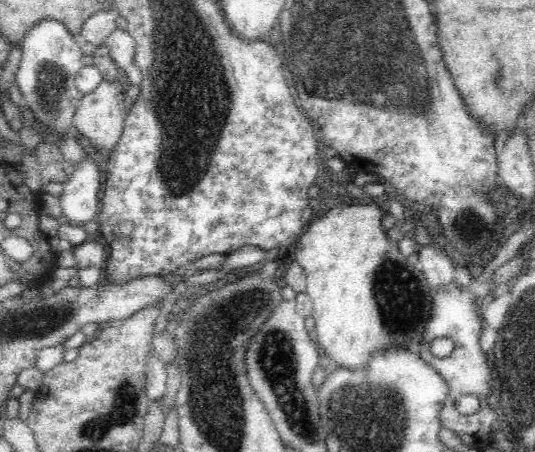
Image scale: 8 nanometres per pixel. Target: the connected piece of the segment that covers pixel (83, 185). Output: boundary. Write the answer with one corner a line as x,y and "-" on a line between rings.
85,155
68,181
64,182
64,192
60,204
62,215
71,226
84,226
97,221
97,192
101,188
100,163
96,155

